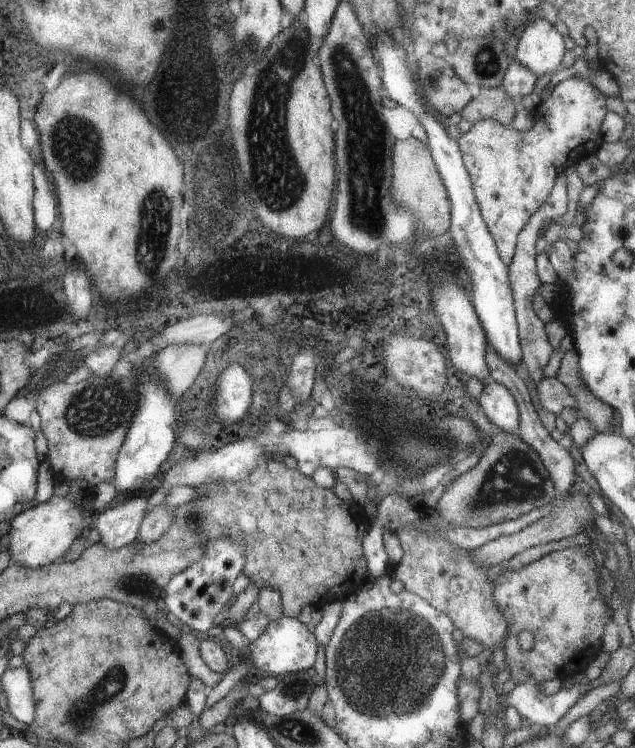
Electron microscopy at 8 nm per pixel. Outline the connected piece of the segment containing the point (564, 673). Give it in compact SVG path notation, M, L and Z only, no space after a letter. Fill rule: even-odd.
M592 545L554 549L539 560L528 565L519 564L520 569L507 565L494 582L494 604L502 612L508 624L508 636L504 642L506 662L512 674L511 679L518 685L527 683L531 687L546 680L567 680L576 673L582 673L587 665L601 652L602 637L606 624L612 620L610 608L600 594L597 564L591 553ZM528 630L534 635L534 646L527 653L518 642L518 633Z

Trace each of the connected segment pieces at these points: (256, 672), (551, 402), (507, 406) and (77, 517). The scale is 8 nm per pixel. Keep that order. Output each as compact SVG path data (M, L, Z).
M276 618L269 622L258 639L250 643L249 660L253 668L253 678L267 675L280 678L288 673L311 672L318 647L315 634L298 618Z
M558 377L542 378L536 384L536 393L540 405L553 412L555 416L558 416L563 409L576 409L576 399L572 397L568 387L558 380Z
M489 381L478 400L492 424L504 432L516 433L519 428L519 410L514 394L500 382Z
M52 495L50 500L22 511L10 521L8 552L10 562L24 568L38 568L54 561L62 560L76 538L84 535L93 522L96 509L88 514L83 506L76 506L78 501L68 500L67 496Z

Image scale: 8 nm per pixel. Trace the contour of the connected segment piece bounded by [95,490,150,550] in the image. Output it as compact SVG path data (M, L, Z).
M148 490L130 495L124 502L107 507L99 514L95 527L100 532L99 542L104 542L104 548L118 550L136 540L149 497Z

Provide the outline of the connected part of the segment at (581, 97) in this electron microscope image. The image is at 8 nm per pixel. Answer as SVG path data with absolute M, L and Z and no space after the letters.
M570 76L567 80L559 82L553 88L550 98L541 101L534 109L533 124L530 130L522 132L513 128L512 125L505 127L496 120L484 118L484 120L474 122L468 132L461 133L457 141L460 152L463 154L464 166L466 166L474 186L476 202L480 204L482 218L492 233L498 254L506 266L512 262L517 236L526 222L540 206L548 204L556 177L580 158L595 154L604 143L600 126L602 126L604 118L608 116L608 111L606 95L596 86L592 86L590 80L580 78L580 76Z

